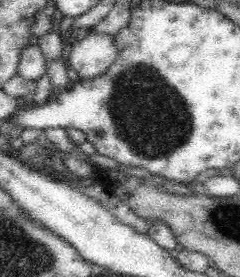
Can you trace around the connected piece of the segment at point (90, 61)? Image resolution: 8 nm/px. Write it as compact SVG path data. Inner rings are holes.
M91 30L82 41L73 45L69 56L69 63L79 74L79 81L88 81L104 75L111 68L117 58L117 48L113 37Z

